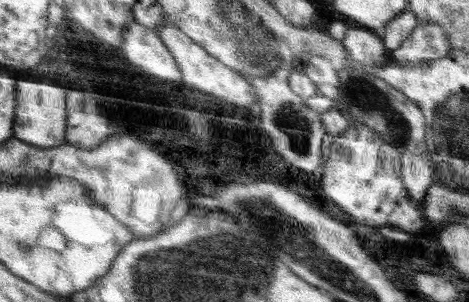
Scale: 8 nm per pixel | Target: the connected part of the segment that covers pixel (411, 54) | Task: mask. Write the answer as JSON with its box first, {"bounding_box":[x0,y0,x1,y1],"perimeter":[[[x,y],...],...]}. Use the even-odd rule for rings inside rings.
{"bounding_box":[391,24,452,66],"perimeter":[[[421,24],[415,26],[415,30],[401,43],[399,48],[391,52],[392,62],[403,64],[403,66],[421,65],[423,62],[437,60],[452,52],[449,38],[445,36],[443,28],[437,24]]]}

